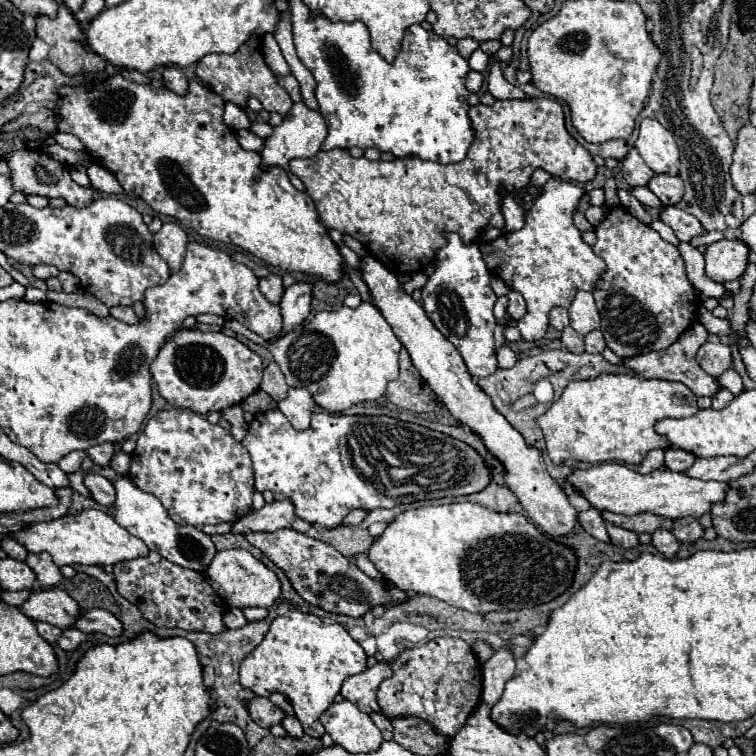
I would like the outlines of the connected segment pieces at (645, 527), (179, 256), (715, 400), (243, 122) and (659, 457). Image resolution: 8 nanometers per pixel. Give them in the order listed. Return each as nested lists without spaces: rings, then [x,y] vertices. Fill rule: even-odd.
[[[606,511],[606,513],[602,513],[602,517],[610,523],[614,523],[614,525],[630,529],[634,533],[654,533],[656,529],[672,531],[672,527],[674,527],[672,519],[658,517],[658,515],[652,515],[652,513],[638,513],[638,515],[632,515],[632,517],[626,517],[626,515]]]
[[[174,221],[164,223],[162,229],[154,235],[154,249],[168,263],[170,271],[178,271],[178,267],[182,265],[186,243],[188,243],[186,231]]]
[[[720,389],[720,391],[712,397],[712,409],[724,409],[732,399],[734,399],[734,395],[732,395],[728,389]]]
[[[230,102],[225,104],[224,123],[234,131],[250,129],[250,125],[252,125],[248,117],[246,117],[245,110]]]
[[[654,449],[646,455],[646,459],[642,461],[640,465],[640,473],[652,473],[652,471],[658,471],[664,467],[664,451],[662,449]]]

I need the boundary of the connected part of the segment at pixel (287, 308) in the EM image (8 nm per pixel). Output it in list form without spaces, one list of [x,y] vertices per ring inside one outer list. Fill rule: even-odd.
[[[294,283],[284,291],[284,297],[280,301],[282,309],[282,335],[300,325],[308,313],[310,313],[310,301],[312,301],[312,285],[310,283]]]

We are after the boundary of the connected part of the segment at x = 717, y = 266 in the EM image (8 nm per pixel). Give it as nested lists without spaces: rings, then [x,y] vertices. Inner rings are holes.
[[[722,239],[712,245],[708,245],[704,257],[706,257],[706,275],[712,281],[724,283],[732,279],[740,279],[748,265],[750,249],[744,241],[730,241]]]

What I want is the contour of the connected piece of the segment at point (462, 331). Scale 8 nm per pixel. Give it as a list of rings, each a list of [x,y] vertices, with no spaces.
[[[446,233],[446,239],[446,247],[436,253],[436,271],[422,287],[422,305],[436,329],[460,351],[470,375],[482,379],[498,369],[494,347],[496,317],[492,313],[496,293],[490,287],[492,275],[476,243],[464,245],[456,233]]]

